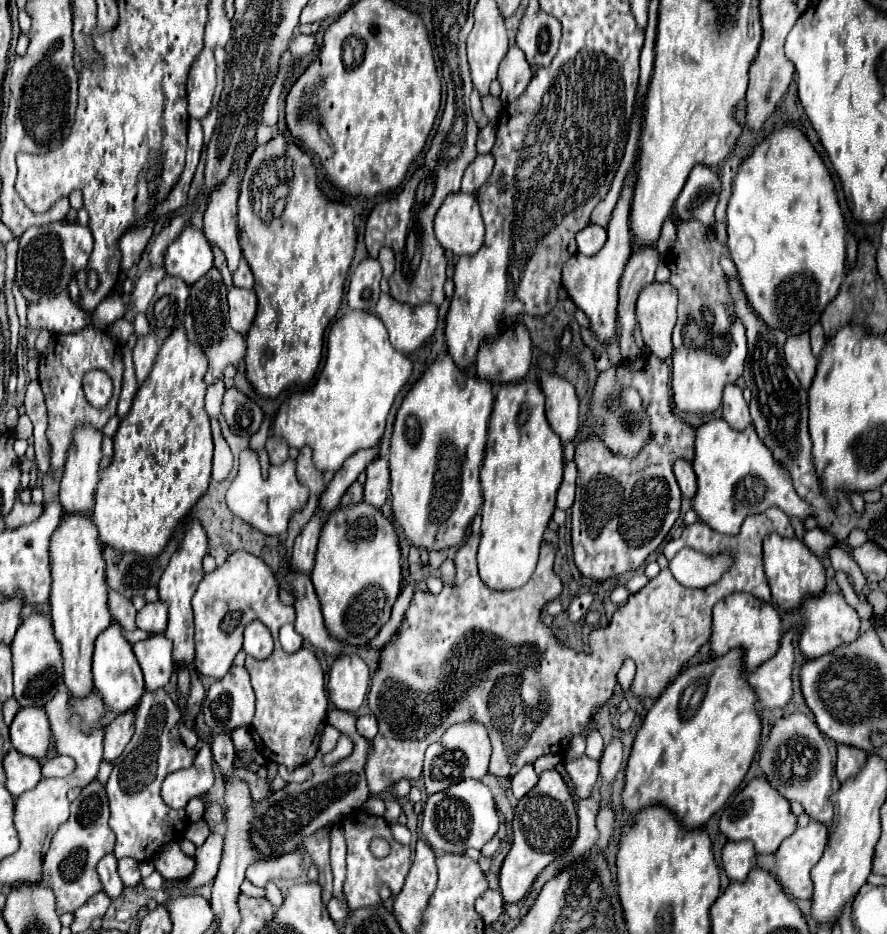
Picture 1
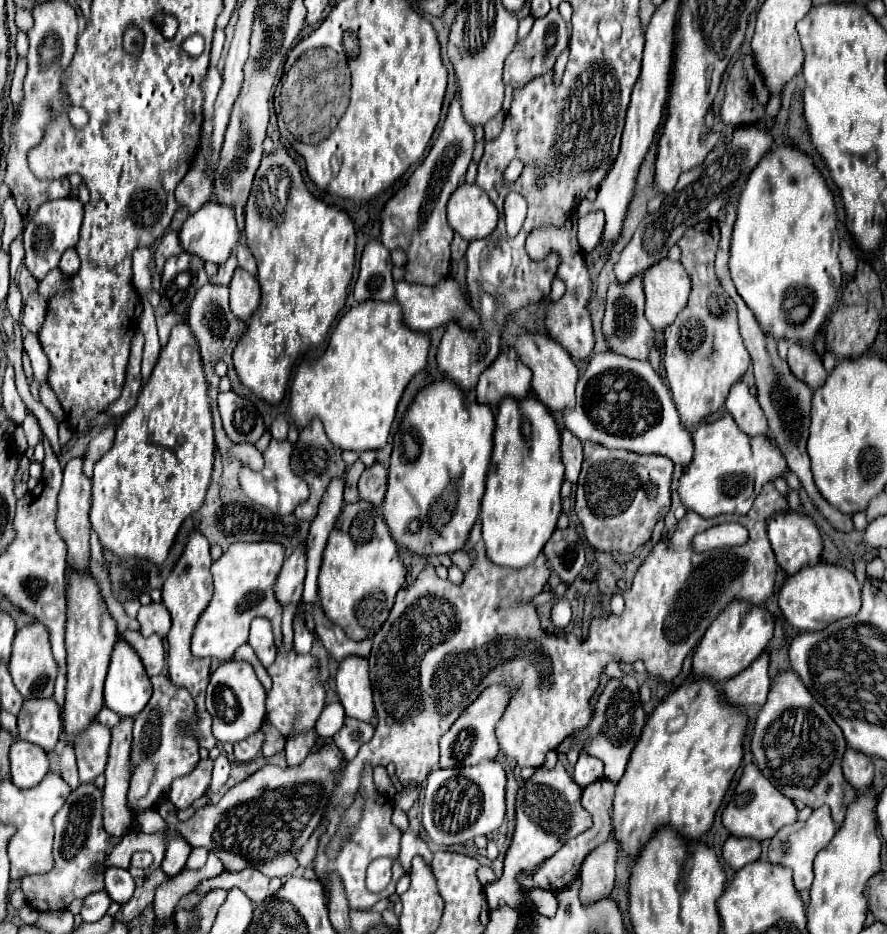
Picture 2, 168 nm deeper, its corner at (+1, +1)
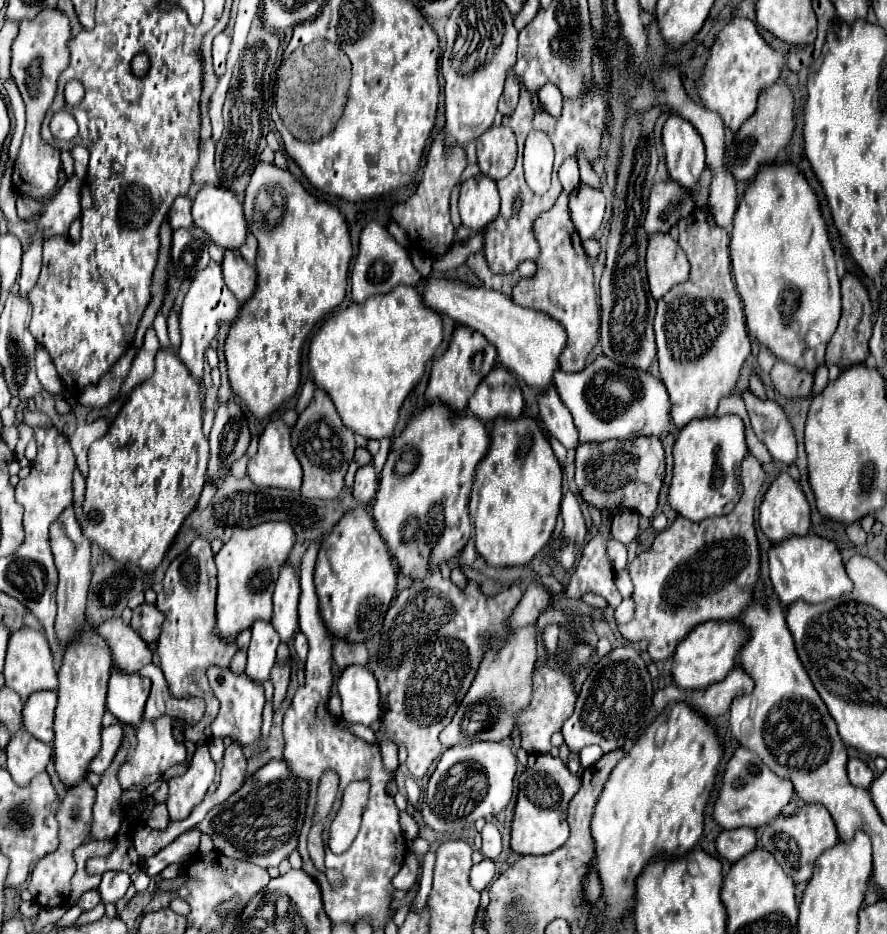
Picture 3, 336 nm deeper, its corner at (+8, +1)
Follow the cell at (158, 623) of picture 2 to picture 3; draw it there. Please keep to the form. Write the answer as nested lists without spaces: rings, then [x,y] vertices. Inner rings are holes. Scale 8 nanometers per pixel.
[[[142,603],[134,609],[130,625],[146,643],[154,643],[160,635],[162,621],[164,621],[164,615],[154,605]]]

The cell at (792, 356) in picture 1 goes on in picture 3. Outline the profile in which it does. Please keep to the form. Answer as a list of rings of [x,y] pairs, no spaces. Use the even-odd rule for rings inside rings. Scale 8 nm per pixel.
[[[776,361],[776,365],[770,371],[770,379],[772,379],[776,391],[786,399],[800,399],[800,397],[812,395],[814,375],[808,371],[790,367],[788,363]]]

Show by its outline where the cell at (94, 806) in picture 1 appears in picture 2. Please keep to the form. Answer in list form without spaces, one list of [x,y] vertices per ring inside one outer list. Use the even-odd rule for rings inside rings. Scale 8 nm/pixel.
[[[81,783],[71,791],[59,815],[53,819],[55,843],[53,843],[53,871],[45,875],[25,875],[21,879],[21,891],[27,901],[37,911],[59,911],[65,909],[75,899],[85,899],[85,895],[103,891],[103,871],[105,857],[109,855],[111,835],[103,827],[103,791],[93,783]]]

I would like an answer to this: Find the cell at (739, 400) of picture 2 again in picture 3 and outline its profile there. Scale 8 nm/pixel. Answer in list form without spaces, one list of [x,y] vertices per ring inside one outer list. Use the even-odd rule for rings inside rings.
[[[750,391],[744,393],[744,403],[756,437],[762,443],[766,443],[774,459],[782,461],[784,465],[790,465],[796,459],[798,451],[796,451],[794,425],[790,423],[784,407],[776,401],[760,399]]]

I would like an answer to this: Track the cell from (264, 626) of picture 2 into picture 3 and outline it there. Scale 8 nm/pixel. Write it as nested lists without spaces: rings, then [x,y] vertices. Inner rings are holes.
[[[256,621],[252,625],[252,641],[248,649],[248,663],[246,675],[252,681],[266,681],[270,679],[270,671],[276,663],[276,647],[280,645],[280,637],[270,621]]]

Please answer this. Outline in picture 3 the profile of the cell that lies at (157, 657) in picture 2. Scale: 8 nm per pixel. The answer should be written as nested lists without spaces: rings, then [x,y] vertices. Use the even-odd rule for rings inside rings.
[[[112,617],[94,627],[94,633],[100,635],[112,653],[112,663],[122,673],[138,673],[148,661],[152,661],[152,651],[148,645],[132,631],[130,625],[122,623],[120,617]]]

